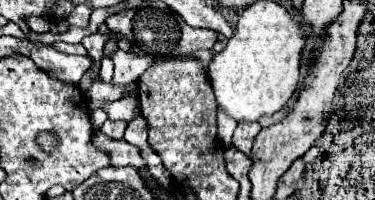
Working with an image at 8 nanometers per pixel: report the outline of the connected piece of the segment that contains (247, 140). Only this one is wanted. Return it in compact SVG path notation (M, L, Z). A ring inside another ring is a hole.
M239 122L235 128L235 134L233 134L233 146L237 150L241 150L243 154L251 156L251 146L253 146L253 140L259 134L259 130L261 130L259 122Z

